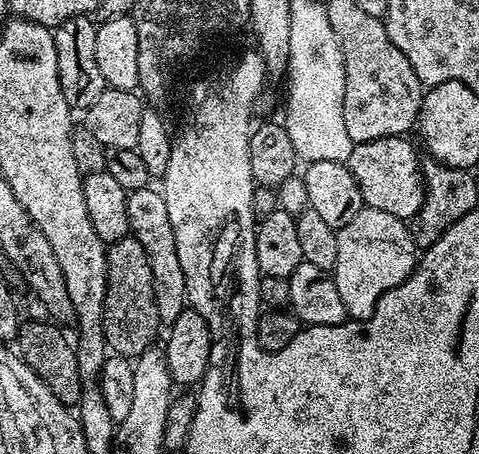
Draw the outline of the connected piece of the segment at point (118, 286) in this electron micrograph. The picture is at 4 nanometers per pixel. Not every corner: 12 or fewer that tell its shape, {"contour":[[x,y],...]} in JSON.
{"contour":[[130,234],[107,250],[108,349],[136,358],[161,329],[153,270]]}

